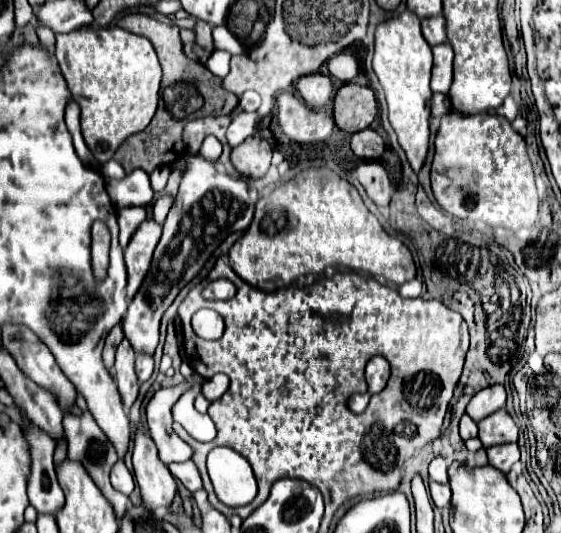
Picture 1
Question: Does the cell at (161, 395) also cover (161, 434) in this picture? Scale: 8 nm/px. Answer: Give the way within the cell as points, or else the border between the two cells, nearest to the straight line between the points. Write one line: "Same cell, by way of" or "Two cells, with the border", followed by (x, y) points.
Same cell, by way of (158, 415)

